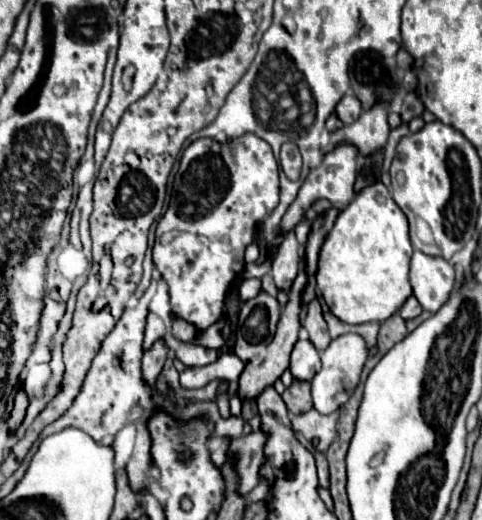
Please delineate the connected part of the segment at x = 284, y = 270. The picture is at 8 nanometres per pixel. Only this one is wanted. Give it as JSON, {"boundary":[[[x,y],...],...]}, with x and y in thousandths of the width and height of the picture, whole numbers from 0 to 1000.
{"boundary":[[[600,446],[562,508],[562,531],[579,558],[600,562],[616,523],[620,523],[620,465],[612,458],[612,446]]]}

